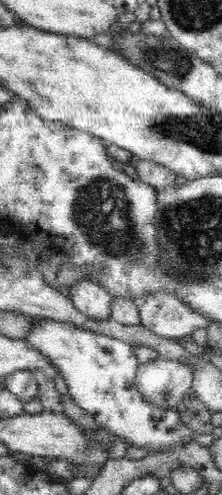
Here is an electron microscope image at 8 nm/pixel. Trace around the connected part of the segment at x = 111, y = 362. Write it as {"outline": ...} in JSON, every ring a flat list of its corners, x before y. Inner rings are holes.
{"outline":[[31,318,33,318,31,329,29,329,27,337,23,337,23,340,29,344,29,348,37,350,39,354,49,360,55,371,63,377,67,390,76,405,92,415,99,426,107,428,113,436,124,439,129,443,129,446,146,449,147,455,150,452,152,454,168,452,182,447,186,443,191,443,191,441,196,441,197,434,183,423,177,408,163,408,147,403,143,394,135,387,134,381,139,360,133,354,130,344,108,335,89,331,86,327,81,327,72,321]]}

